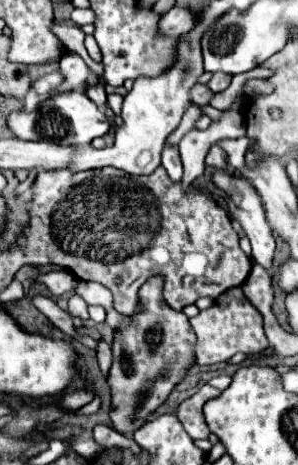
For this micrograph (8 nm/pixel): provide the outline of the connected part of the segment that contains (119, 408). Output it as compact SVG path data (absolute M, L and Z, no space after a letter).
M159 275L149 277L139 291L137 315L131 315L113 335L113 363L109 385L113 397L111 419L119 433L127 435L139 429L147 417L167 399L177 383L183 381L193 363L193 329L183 313L173 311L163 299L163 281Z

